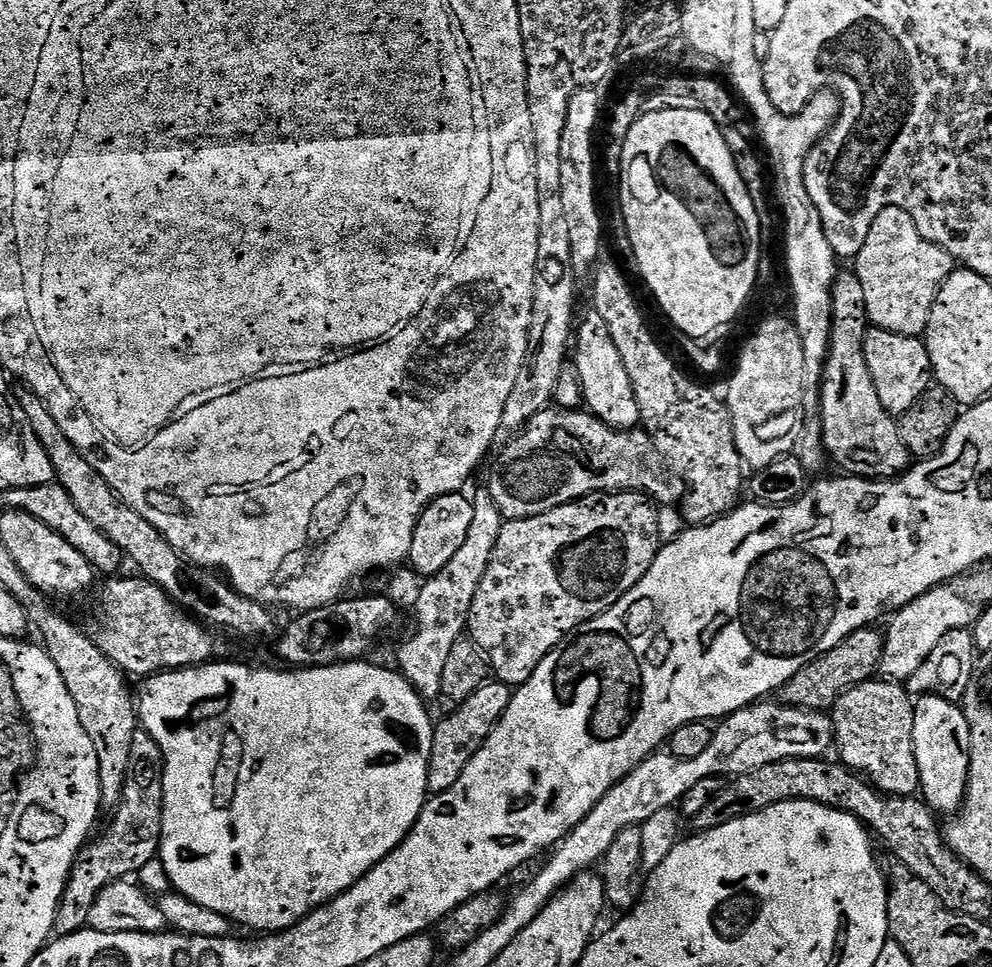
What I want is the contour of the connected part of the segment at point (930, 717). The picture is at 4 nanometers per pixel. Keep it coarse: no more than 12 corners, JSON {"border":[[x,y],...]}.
{"border":[[921,696],[914,754],[933,813],[960,811],[970,726],[959,703]]}

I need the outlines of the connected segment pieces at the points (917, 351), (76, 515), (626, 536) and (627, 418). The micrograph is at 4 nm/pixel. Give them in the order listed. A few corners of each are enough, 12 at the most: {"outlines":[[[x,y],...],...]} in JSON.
{"outlines":[[[873,327],[864,354],[893,418],[933,379],[923,339]],[[53,482],[12,488],[2,500],[56,531],[97,573],[122,554]],[[653,501],[501,523],[466,629],[499,683],[618,603],[662,547]],[[589,311],[574,332],[587,411],[612,428],[640,407],[606,322]]]}

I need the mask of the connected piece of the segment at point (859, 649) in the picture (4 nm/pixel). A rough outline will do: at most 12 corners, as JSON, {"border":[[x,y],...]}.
{"border":[[860,628],[779,689],[791,708],[827,713],[877,675],[885,638]]}

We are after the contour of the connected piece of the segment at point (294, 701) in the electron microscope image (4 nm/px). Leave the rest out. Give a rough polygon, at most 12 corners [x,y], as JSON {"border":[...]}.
{"border":[[399,671],[158,672],[173,889],[271,934],[429,799]]}

